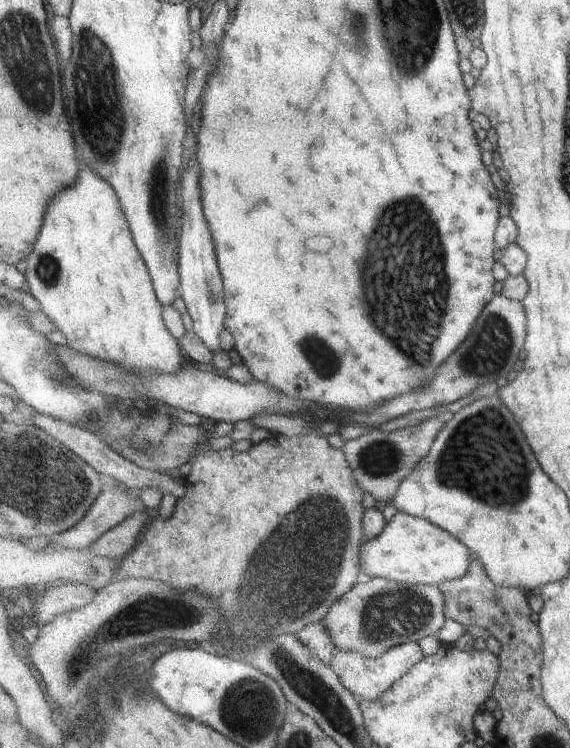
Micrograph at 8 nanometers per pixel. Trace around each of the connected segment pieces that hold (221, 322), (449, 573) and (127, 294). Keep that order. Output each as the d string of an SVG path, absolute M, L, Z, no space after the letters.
M191 166L191 170L185 172L180 192L182 199L182 232L179 236L179 272L182 282L180 296L188 308L196 335L203 340L213 354L216 354L228 347L228 344L219 338L221 331L226 330L228 309L225 294L223 294L223 278L221 278L221 272L217 266L217 254L213 248L211 230L203 216L197 166Z
M397 511L377 538L365 540L361 551L363 572L399 583L437 585L467 576L471 550L458 537L430 520Z
M85 166L77 184L55 196L55 204L51 204L51 212L47 212L47 224L43 224L35 250L27 257L26 278L30 294L39 302L40 311L47 314L65 336L67 346L75 352L135 372L151 368L163 374L177 374L183 370L181 346L163 322L163 305L159 302L154 280L123 212L113 186L93 168Z

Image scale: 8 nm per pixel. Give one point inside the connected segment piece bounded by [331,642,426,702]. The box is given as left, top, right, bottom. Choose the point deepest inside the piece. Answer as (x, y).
(368, 679)

